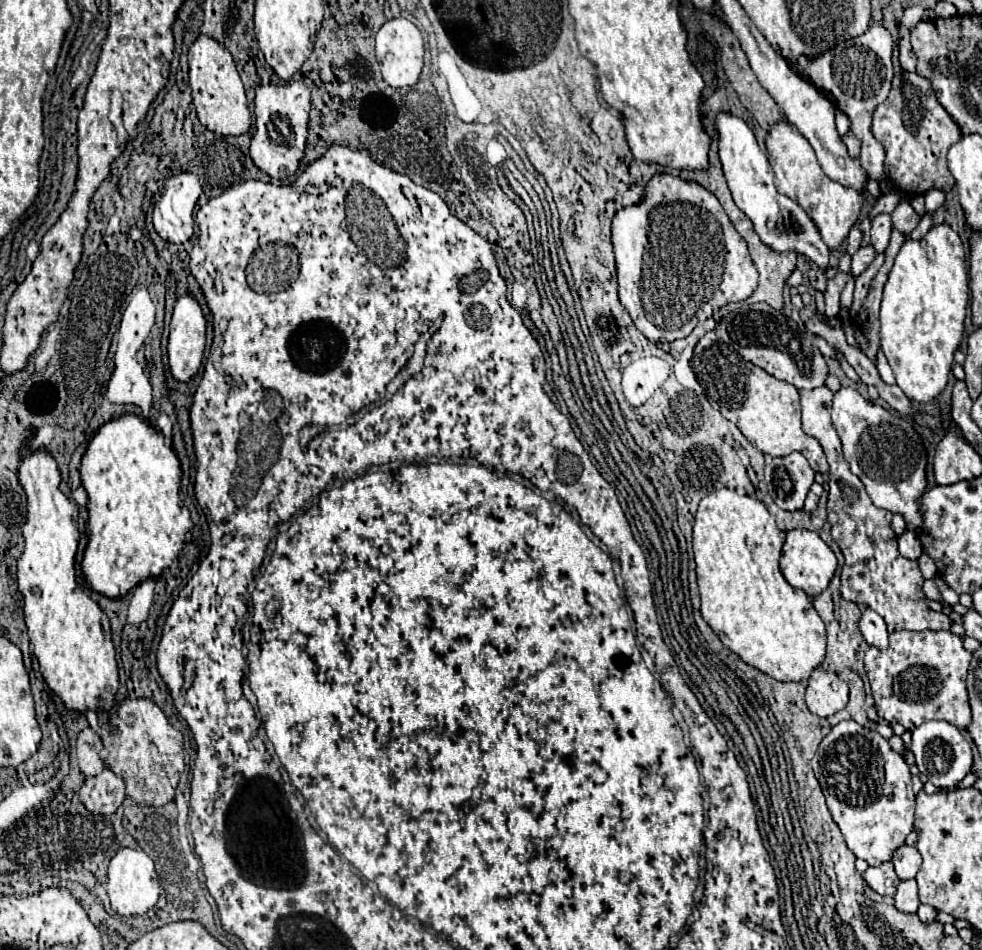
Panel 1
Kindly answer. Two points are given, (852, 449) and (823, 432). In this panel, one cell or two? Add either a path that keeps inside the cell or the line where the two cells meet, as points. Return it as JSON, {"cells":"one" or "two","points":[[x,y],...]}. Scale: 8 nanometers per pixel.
{"cells":"two","points":[[834,394],[832,401],[832,423],[841,439],[843,456],[849,463],[851,472],[856,474],[865,485],[867,494],[872,500]]}

